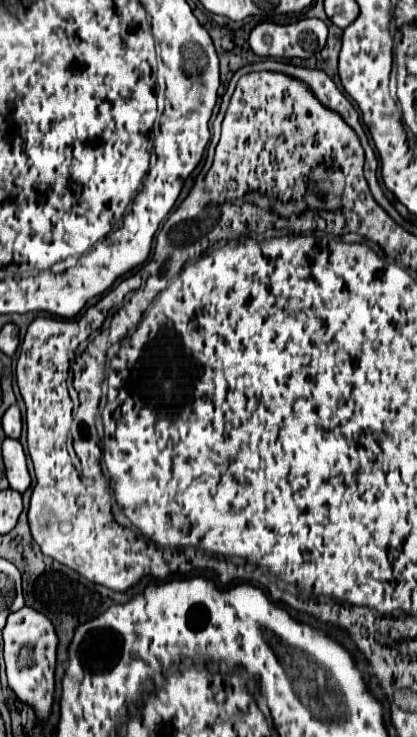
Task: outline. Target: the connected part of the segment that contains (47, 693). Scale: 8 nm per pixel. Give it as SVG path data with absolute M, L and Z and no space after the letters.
M23 607L7 617L7 625L3 629L3 657L7 667L9 687L17 693L21 701L31 705L39 719L47 719L51 705L53 705L53 691L55 691L55 651L57 651L57 635L51 621L31 609Z

